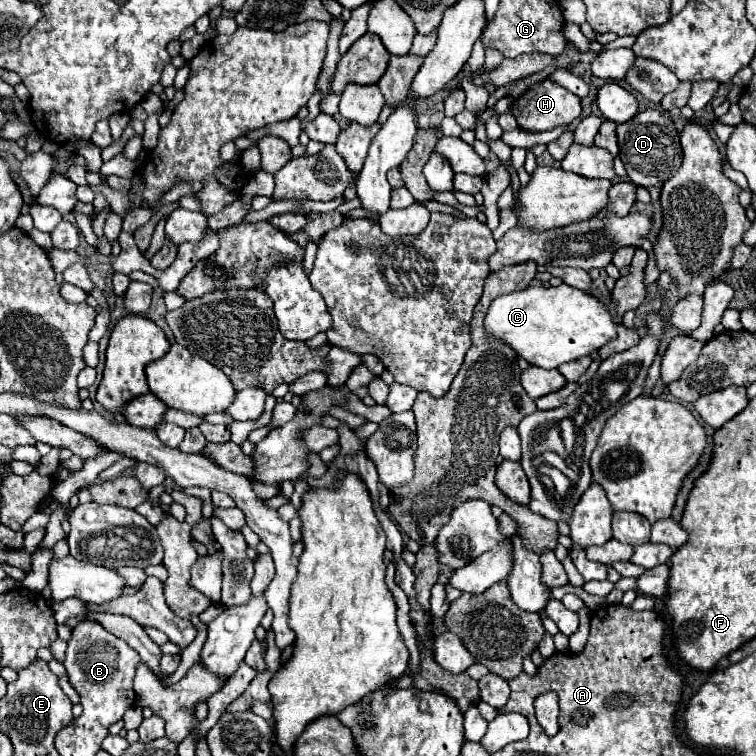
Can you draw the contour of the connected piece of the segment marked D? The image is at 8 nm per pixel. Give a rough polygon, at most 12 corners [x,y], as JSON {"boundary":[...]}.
{"boundary":[[668,114],[618,124],[620,160],[638,186],[664,184],[682,162]]}

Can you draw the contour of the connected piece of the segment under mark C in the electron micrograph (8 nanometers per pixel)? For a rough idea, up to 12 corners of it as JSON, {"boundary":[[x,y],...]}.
{"boundary":[[528,286],[494,298],[488,338],[558,368],[616,336],[578,288]]}

